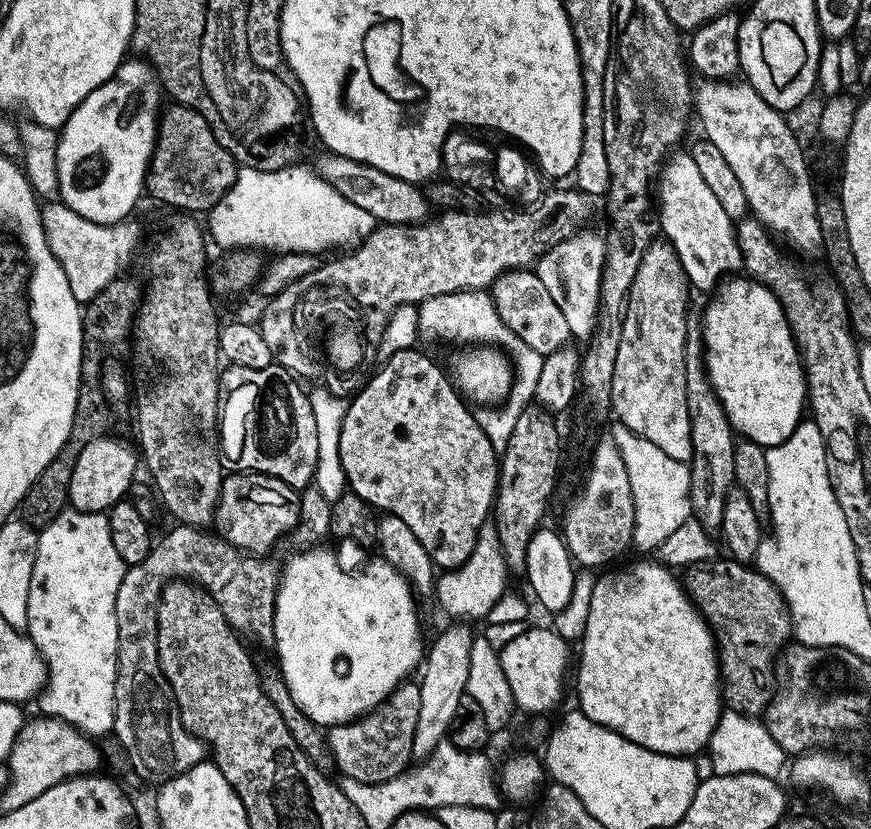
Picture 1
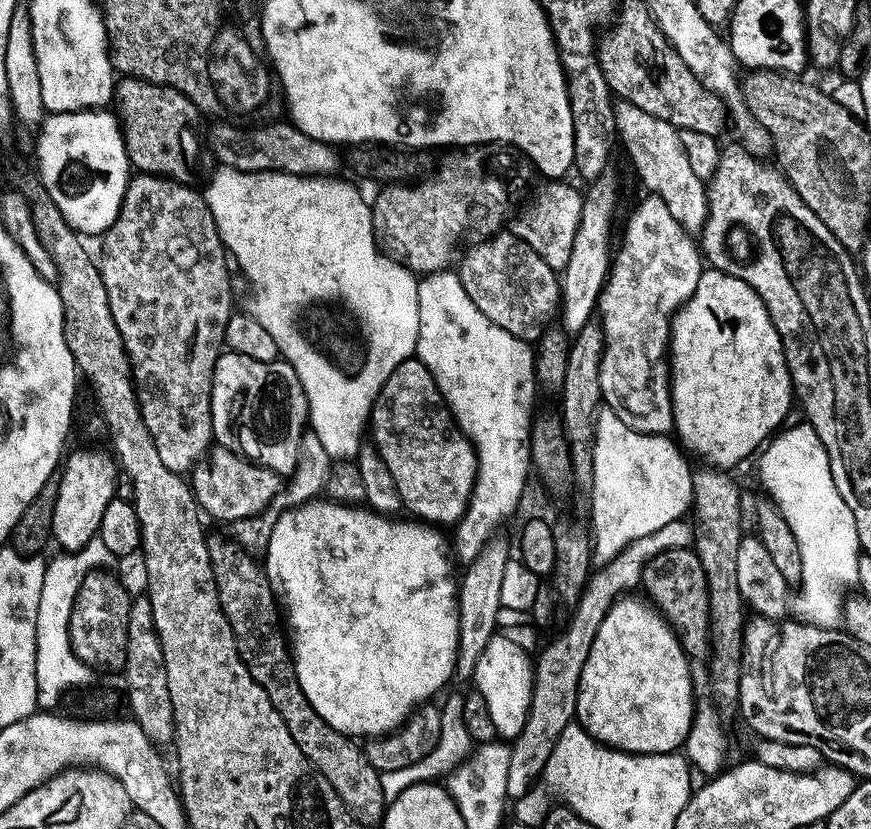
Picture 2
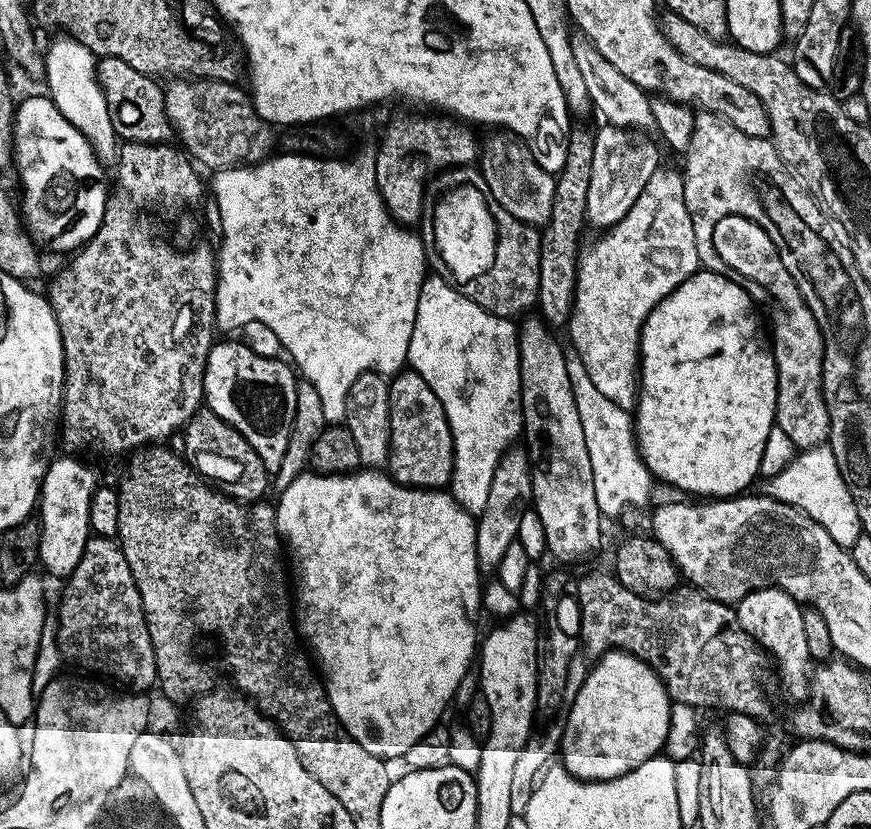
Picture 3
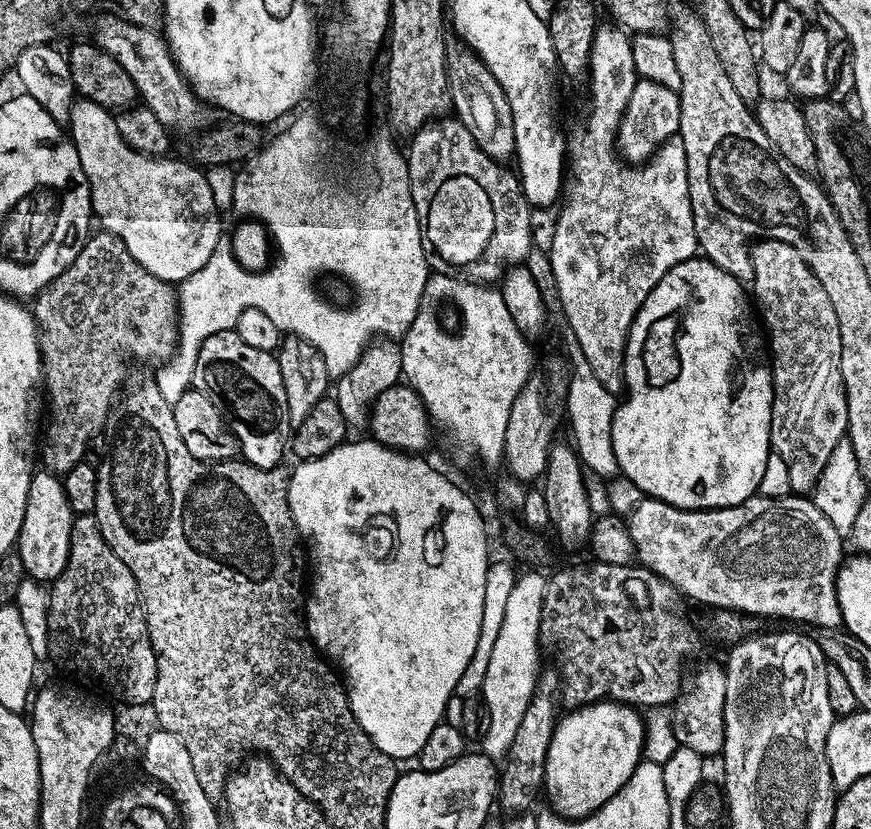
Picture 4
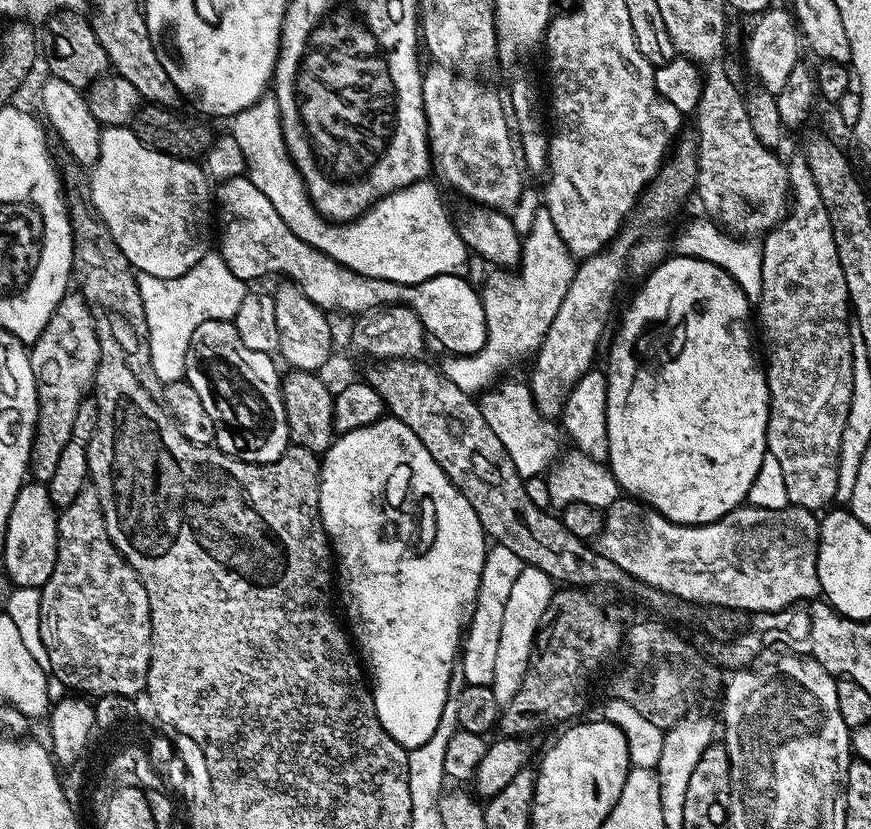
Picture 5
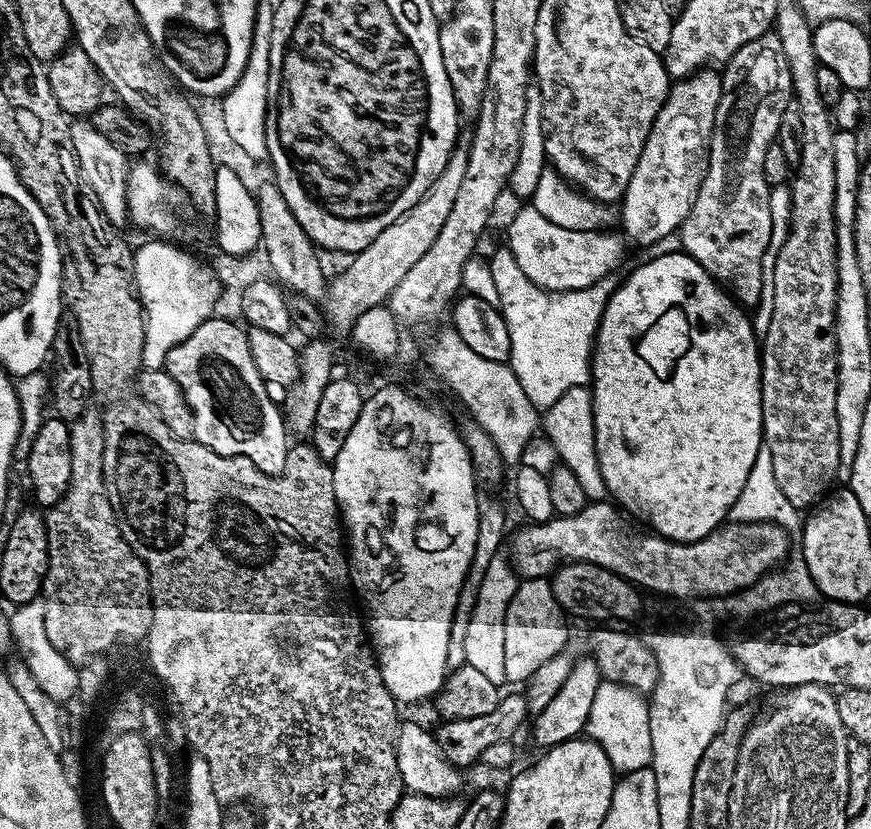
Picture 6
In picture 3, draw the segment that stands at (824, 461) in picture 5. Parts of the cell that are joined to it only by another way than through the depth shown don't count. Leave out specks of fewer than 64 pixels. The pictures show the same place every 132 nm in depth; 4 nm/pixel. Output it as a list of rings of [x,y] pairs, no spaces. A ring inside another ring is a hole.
[[[727,216],[721,218],[718,226],[714,226],[714,250],[718,250],[718,258],[726,262],[726,266],[737,277],[758,282],[765,293],[781,308],[784,313],[776,320],[776,333],[770,340],[770,351],[776,360],[776,422],[775,427],[786,430],[790,442],[794,442],[797,450],[816,450],[828,439],[830,430],[830,414],[824,401],[824,335],[820,324],[814,318],[808,303],[802,298],[794,278],[790,278],[790,270],[782,266],[782,258],[766,230],[758,226],[750,218]]]

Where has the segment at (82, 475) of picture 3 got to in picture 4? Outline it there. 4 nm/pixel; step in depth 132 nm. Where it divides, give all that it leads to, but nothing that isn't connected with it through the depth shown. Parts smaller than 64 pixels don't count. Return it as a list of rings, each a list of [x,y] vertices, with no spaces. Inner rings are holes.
[[[37,471],[30,482],[26,514],[22,518],[20,537],[14,545],[14,551],[22,558],[24,571],[31,579],[51,582],[60,577],[70,554],[73,519],[74,513],[64,489],[63,479],[54,472]]]

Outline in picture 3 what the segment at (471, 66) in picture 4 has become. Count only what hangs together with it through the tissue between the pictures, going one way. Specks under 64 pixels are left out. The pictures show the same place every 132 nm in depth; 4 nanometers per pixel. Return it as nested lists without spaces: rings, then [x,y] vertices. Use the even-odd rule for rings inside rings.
[[[511,134],[500,135],[504,136],[492,136],[485,144],[483,141],[479,145],[478,170],[484,175],[486,186],[490,186],[490,194],[504,210],[526,224],[542,226],[554,207],[556,176],[538,166],[534,154],[523,140]]]

